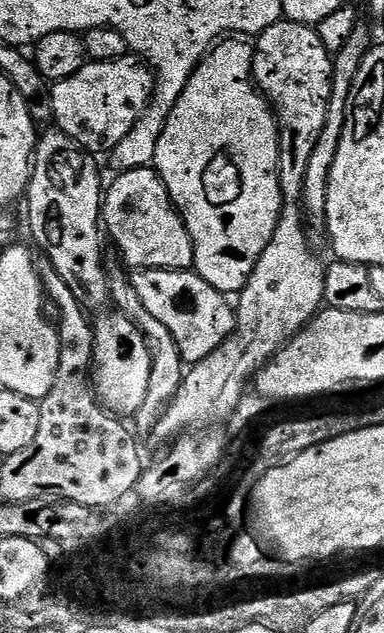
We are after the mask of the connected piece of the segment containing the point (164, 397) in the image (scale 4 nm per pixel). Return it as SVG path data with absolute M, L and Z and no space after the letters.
M107 272L106 282L110 292L109 304L119 313L123 313L144 335L144 343L148 345L148 351L152 357L152 375L148 375L148 395L144 395L144 403L138 408L136 420L138 420L139 434L149 434L156 427L159 417L166 411L166 406L176 395L176 391L182 382L184 362L180 355L180 347L176 347L176 339L172 339L172 331L164 327L164 323L158 322L144 307L144 302L136 291L133 280L122 273Z

